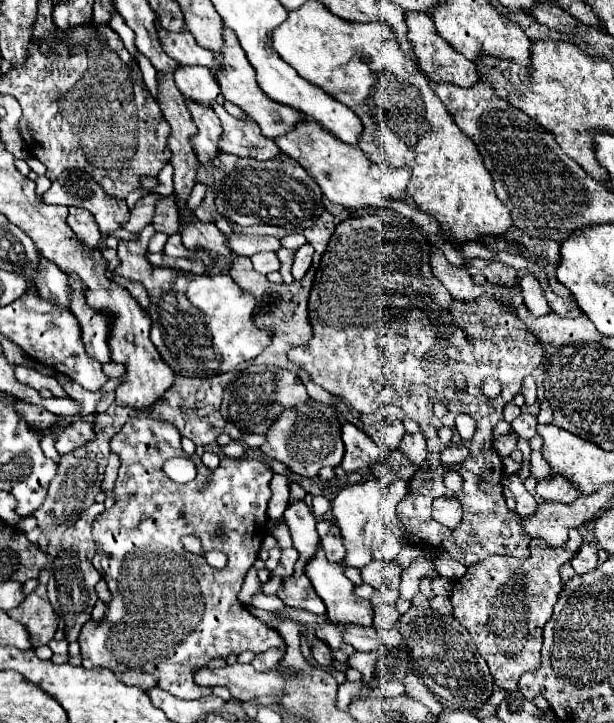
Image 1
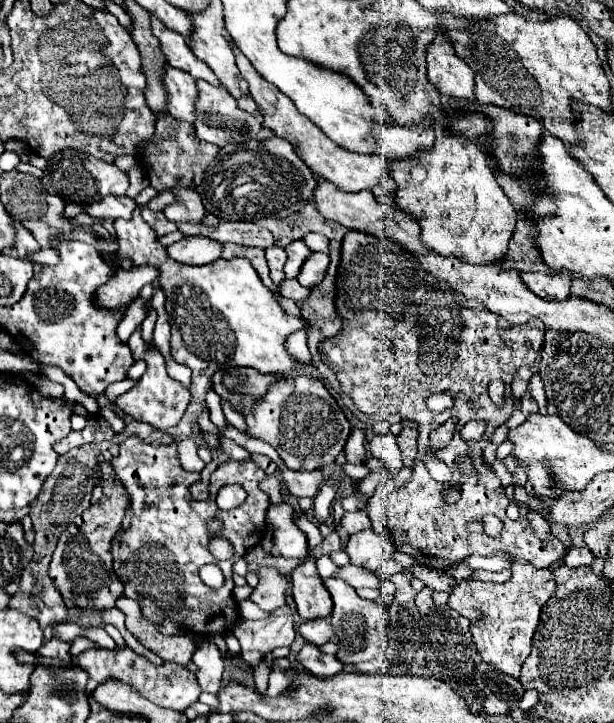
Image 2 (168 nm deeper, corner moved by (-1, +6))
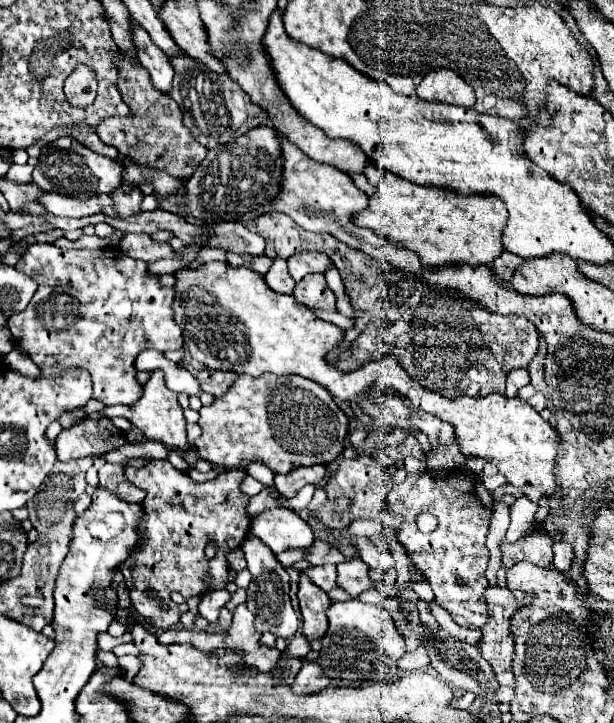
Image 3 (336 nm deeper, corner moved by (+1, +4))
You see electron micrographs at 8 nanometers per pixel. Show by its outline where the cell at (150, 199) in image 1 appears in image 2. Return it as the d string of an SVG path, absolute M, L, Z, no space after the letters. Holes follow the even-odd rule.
M106 196L102 202L96 202L96 204L88 206L86 214L90 214L96 220L102 220L102 218L110 218L110 220L124 218L124 220L130 220L134 210L136 210L134 198L130 198L130 196L122 196L122 198Z

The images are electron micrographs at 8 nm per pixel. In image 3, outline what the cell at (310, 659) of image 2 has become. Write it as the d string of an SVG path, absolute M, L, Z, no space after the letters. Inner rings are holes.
M302 662L302 670L294 678L292 692L298 696L308 696L308 694L320 692L328 684L330 680L326 678L326 674L322 674L320 666L314 666L314 662Z

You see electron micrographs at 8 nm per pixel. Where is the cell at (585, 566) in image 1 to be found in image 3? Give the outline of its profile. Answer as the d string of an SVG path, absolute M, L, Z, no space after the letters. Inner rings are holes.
M556 540L554 542L554 568L560 570L560 572L568 572L570 570L570 564L572 564L572 558L574 558L574 552L572 552L572 546L564 540Z

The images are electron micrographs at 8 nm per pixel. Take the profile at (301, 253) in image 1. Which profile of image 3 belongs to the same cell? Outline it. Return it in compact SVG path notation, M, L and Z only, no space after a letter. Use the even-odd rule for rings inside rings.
M308 274L302 278L294 288L294 298L298 304L314 310L326 310L336 312L336 296L328 288L326 278L322 274Z

